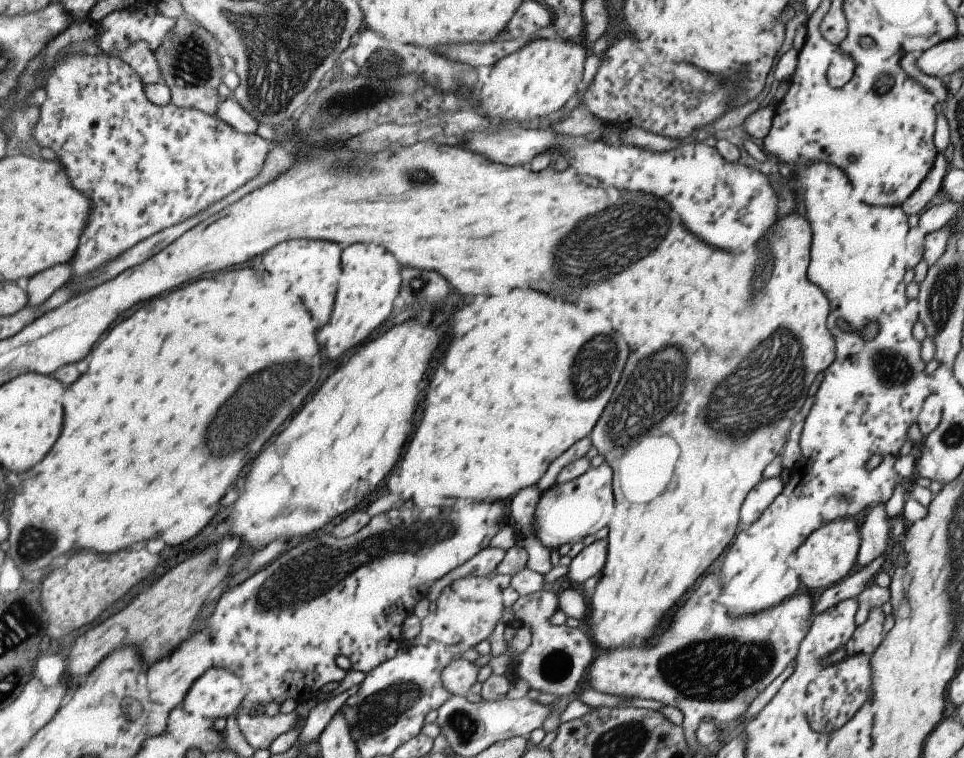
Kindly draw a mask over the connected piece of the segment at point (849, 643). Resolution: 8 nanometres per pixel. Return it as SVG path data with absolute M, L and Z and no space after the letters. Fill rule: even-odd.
M871 608L867 612L867 620L857 627L846 641L844 648L847 654L865 654L871 657L879 642L883 640L883 632L881 632L883 620L884 614L881 608Z

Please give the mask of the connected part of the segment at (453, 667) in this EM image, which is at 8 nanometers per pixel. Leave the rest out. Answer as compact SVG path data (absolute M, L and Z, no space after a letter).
M452 659L441 670L441 686L451 695L464 696L476 682L479 669L473 662Z

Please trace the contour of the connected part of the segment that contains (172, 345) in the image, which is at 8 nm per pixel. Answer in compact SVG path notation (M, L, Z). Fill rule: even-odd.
M265 267L261 268L227 270L209 276L209 280L197 280L189 286L181 286L167 296L153 298L149 306L139 308L131 318L119 322L97 346L97 350L93 352L91 368L69 388L69 394L65 394L65 434L61 434L61 442L57 442L53 454L49 454L49 458L45 458L41 466L35 466L33 470L29 470L29 474L21 476L23 492L17 494L17 500L21 498L21 502L11 518L9 554L17 562L26 579L35 570L47 568L57 556L71 552L75 544L79 548L89 548L97 552L117 552L129 548L135 542L153 540L157 538L157 534L169 546L187 542L207 524L207 520L213 518L219 508L219 500L223 498L227 486L235 482L241 468L257 456L259 448L275 434L283 420L287 416L293 418L293 414L301 410L301 402L305 402L305 398L309 398L309 394L317 390L317 378L321 378L321 354L317 348L319 322L311 320L309 310L305 310L305 302L301 302L299 296L291 292L290 286L295 284L291 274L273 274L273 278L281 278L281 286L289 286L289 290L281 292L275 288L273 278L269 278L269 284L265 284L265 274L269 272Z

